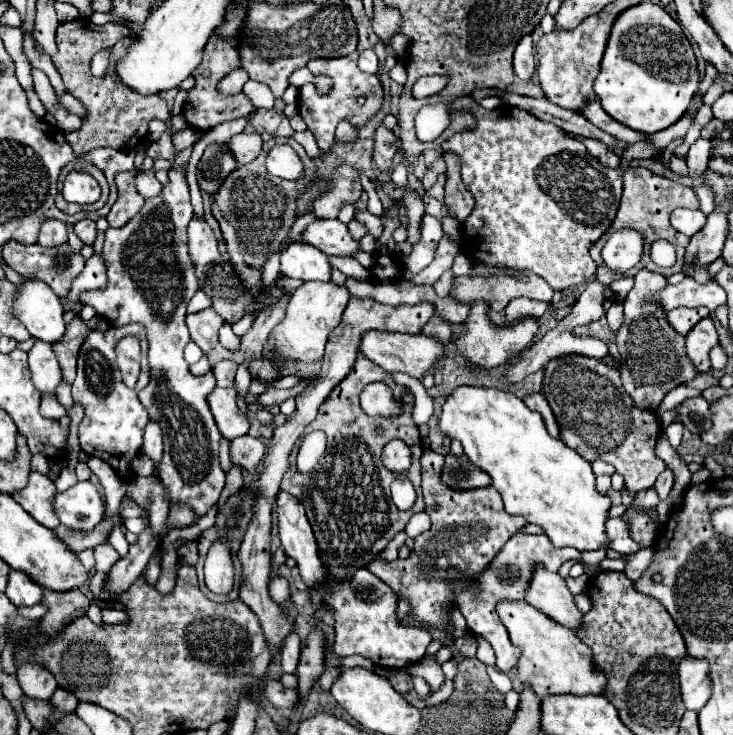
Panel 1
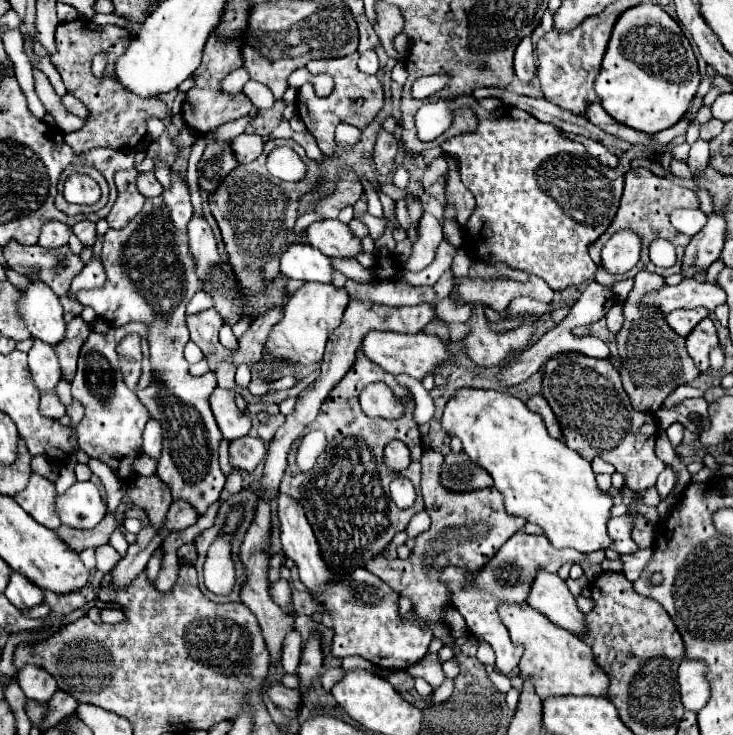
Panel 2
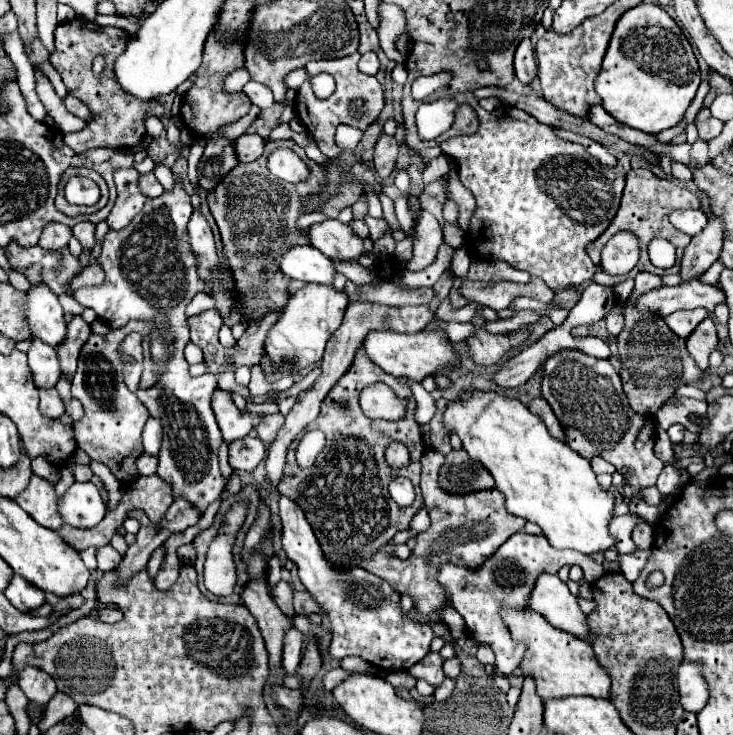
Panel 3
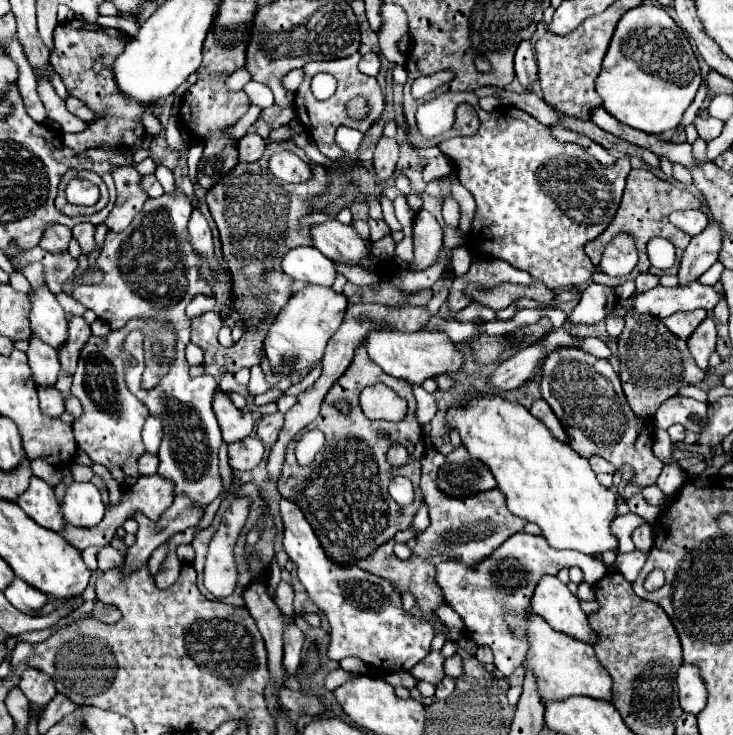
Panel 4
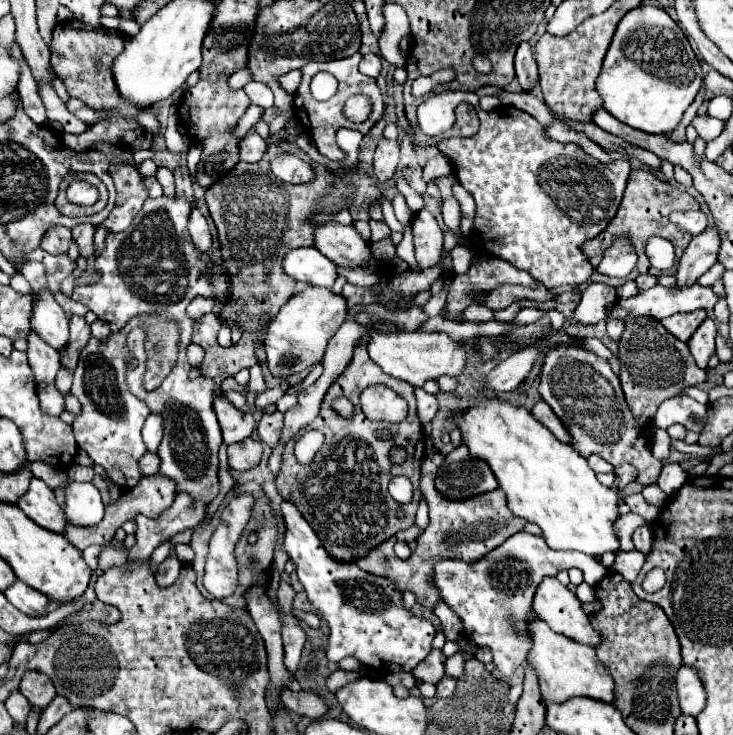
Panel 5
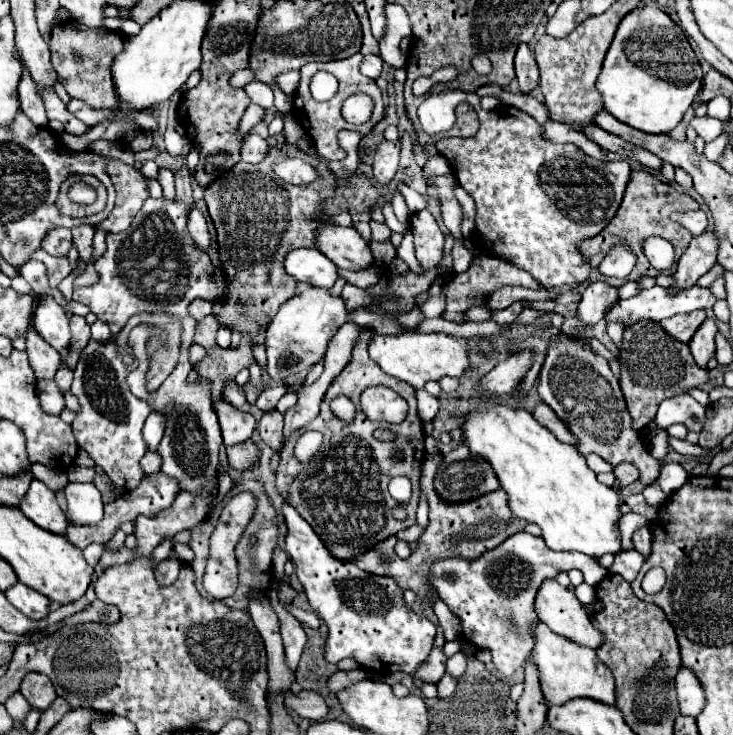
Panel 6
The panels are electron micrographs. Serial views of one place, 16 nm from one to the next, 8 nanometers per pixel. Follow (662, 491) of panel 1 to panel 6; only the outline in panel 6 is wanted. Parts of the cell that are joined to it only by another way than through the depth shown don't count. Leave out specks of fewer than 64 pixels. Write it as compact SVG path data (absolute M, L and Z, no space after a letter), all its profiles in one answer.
M664 462L662 464L658 484L666 494L676 492L676 488L680 488L684 484L684 480L688 480L688 472L678 462Z

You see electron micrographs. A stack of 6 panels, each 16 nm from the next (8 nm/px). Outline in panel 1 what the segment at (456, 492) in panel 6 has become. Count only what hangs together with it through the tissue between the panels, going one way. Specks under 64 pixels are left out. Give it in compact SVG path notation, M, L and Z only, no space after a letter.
M450 452L446 454L446 462L442 468L442 484L452 490L474 490L490 486L492 478L484 470L476 468L464 454L454 456Z

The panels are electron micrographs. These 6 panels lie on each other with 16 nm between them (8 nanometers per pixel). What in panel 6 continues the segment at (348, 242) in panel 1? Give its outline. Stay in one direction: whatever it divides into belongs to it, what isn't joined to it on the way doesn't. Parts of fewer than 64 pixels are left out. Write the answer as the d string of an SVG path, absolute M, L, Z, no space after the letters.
M328 224L318 230L316 244L318 250L342 270L364 270L374 260L368 242L356 232L356 228Z

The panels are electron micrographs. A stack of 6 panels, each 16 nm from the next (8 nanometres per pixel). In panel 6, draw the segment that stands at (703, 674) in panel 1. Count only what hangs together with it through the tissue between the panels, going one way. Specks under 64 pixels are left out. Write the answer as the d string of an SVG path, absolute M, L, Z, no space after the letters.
M680 668L676 676L676 692L678 692L678 704L680 714L696 718L704 708L704 690L700 688L700 682L688 668Z

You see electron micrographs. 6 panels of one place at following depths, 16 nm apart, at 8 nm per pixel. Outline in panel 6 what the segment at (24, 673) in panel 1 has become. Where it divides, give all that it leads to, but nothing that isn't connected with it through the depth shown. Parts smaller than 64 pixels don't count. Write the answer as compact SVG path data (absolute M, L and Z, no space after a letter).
M28 674L20 686L20 694L28 700L28 704L40 712L48 710L56 700L56 692L48 676L44 674Z

